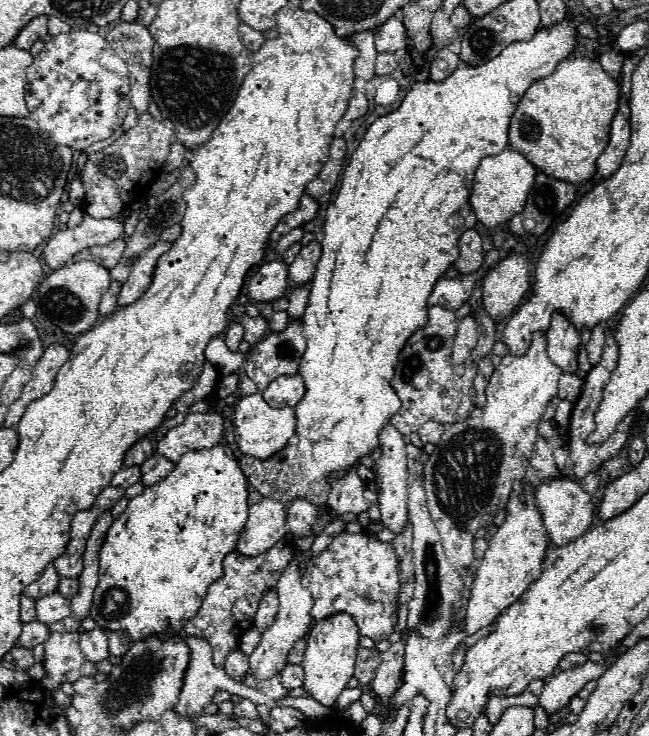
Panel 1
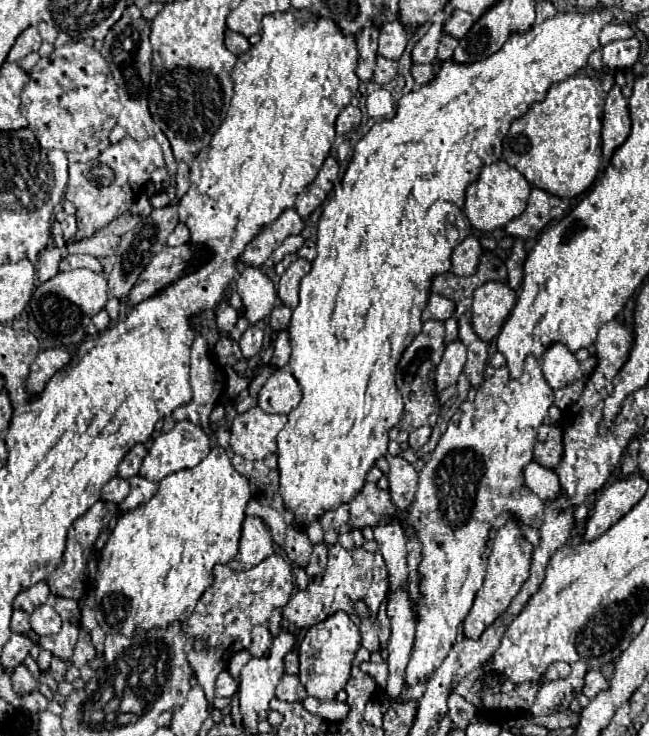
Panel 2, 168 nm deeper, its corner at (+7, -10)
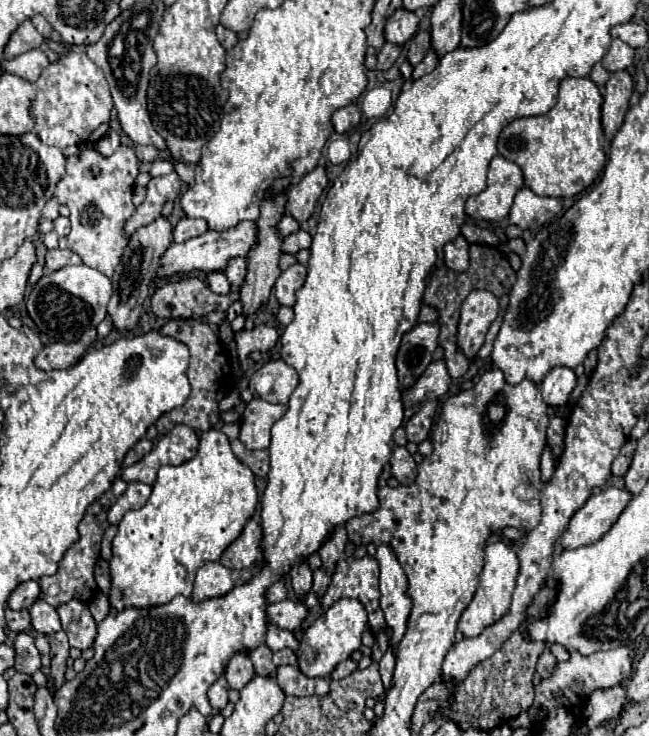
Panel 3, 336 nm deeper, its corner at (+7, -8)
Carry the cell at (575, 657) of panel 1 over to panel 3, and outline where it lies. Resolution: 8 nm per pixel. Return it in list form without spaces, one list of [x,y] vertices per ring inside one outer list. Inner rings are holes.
[[[546,649],[546,651],[540,655],[540,659],[538,659],[536,673],[538,673],[542,679],[546,679],[546,677],[550,677],[550,675],[552,675],[554,665],[556,665],[556,657],[550,653],[550,649]]]

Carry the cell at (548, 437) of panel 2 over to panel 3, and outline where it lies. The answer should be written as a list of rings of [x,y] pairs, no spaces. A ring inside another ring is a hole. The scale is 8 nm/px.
[[[548,447],[542,453],[542,465],[540,467],[542,467],[542,481],[544,483],[550,481],[552,473],[554,473],[554,455],[552,455],[552,451]]]

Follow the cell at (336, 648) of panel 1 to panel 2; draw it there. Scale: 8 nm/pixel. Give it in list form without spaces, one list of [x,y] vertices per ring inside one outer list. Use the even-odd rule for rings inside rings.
[[[342,611],[310,627],[298,647],[298,659],[300,659],[298,679],[304,685],[306,693],[320,701],[332,701],[336,693],[342,691],[346,681],[350,679],[350,667],[358,647],[360,647],[360,631],[356,623]]]

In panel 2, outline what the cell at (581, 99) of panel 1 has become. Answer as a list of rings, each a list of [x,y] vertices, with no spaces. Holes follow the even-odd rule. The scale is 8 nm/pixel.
[[[572,75],[552,85],[546,97],[516,119],[502,139],[502,159],[510,163],[532,185],[558,197],[582,193],[598,175],[602,165],[600,121],[604,93],[584,75]]]

